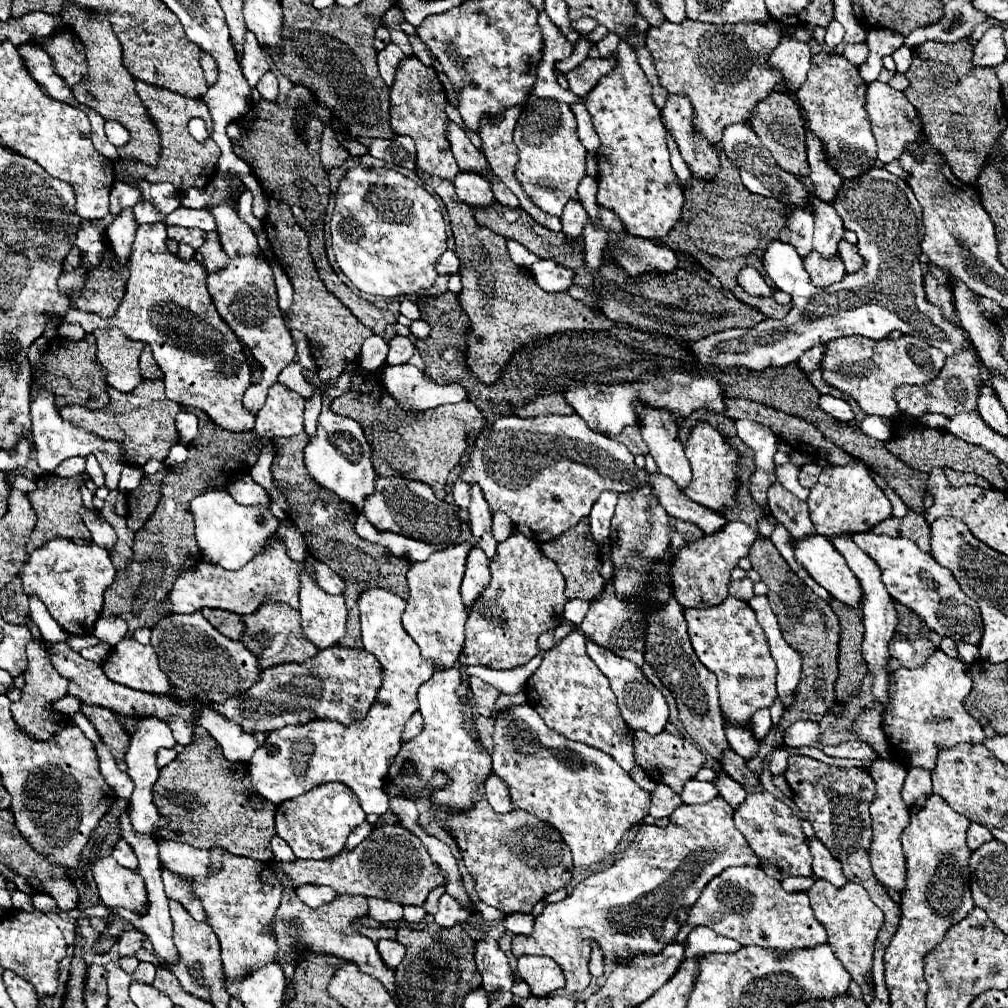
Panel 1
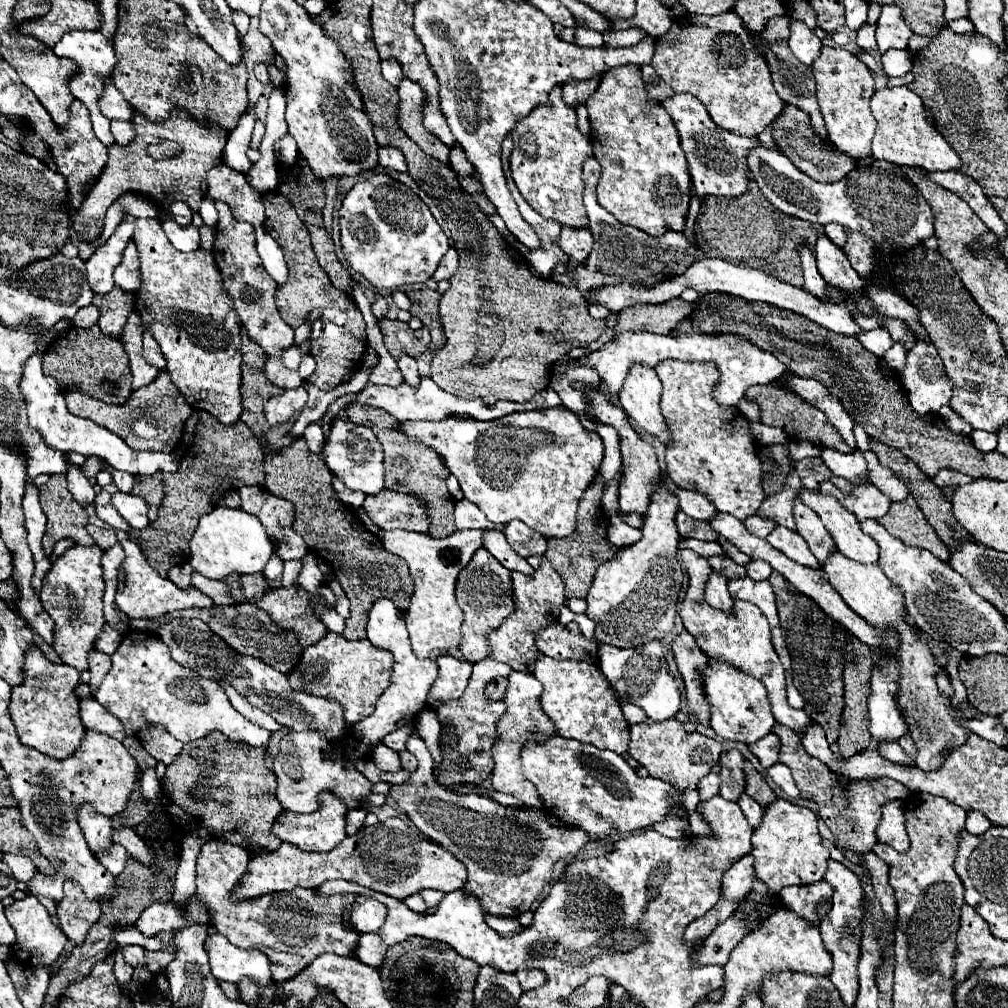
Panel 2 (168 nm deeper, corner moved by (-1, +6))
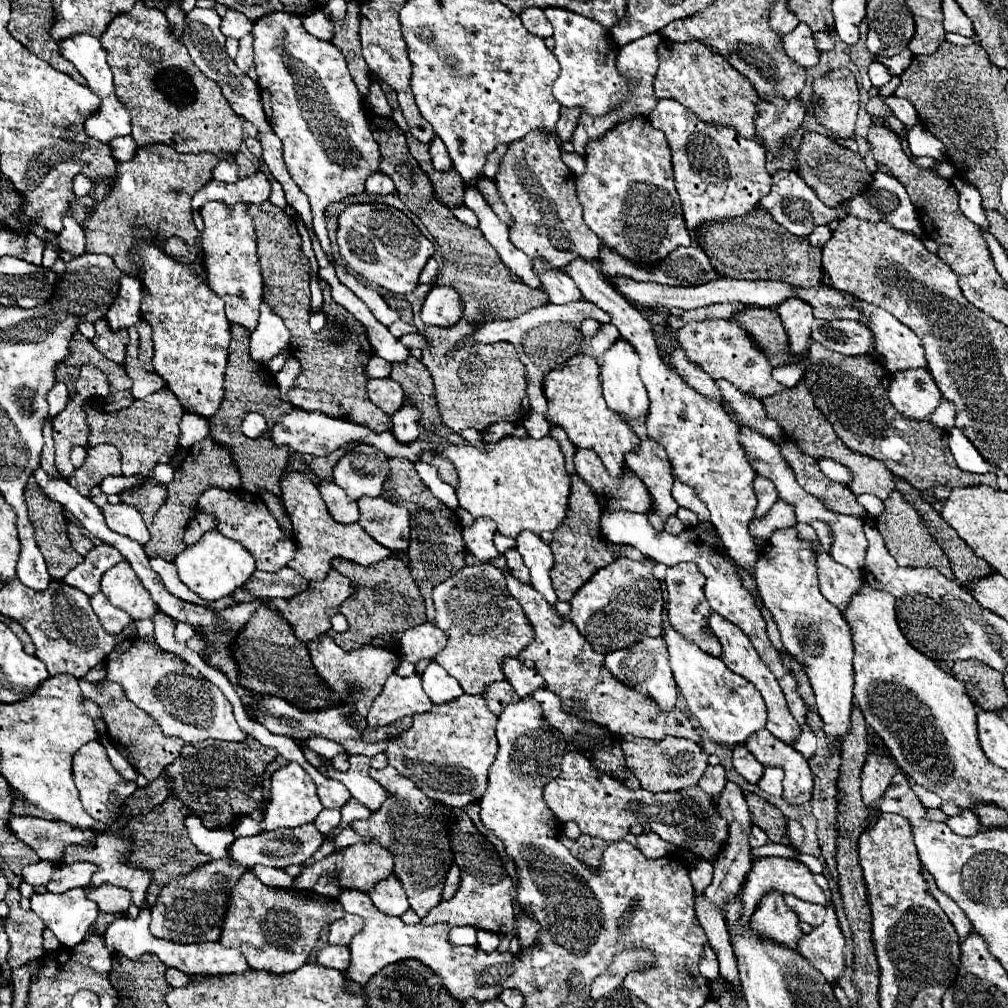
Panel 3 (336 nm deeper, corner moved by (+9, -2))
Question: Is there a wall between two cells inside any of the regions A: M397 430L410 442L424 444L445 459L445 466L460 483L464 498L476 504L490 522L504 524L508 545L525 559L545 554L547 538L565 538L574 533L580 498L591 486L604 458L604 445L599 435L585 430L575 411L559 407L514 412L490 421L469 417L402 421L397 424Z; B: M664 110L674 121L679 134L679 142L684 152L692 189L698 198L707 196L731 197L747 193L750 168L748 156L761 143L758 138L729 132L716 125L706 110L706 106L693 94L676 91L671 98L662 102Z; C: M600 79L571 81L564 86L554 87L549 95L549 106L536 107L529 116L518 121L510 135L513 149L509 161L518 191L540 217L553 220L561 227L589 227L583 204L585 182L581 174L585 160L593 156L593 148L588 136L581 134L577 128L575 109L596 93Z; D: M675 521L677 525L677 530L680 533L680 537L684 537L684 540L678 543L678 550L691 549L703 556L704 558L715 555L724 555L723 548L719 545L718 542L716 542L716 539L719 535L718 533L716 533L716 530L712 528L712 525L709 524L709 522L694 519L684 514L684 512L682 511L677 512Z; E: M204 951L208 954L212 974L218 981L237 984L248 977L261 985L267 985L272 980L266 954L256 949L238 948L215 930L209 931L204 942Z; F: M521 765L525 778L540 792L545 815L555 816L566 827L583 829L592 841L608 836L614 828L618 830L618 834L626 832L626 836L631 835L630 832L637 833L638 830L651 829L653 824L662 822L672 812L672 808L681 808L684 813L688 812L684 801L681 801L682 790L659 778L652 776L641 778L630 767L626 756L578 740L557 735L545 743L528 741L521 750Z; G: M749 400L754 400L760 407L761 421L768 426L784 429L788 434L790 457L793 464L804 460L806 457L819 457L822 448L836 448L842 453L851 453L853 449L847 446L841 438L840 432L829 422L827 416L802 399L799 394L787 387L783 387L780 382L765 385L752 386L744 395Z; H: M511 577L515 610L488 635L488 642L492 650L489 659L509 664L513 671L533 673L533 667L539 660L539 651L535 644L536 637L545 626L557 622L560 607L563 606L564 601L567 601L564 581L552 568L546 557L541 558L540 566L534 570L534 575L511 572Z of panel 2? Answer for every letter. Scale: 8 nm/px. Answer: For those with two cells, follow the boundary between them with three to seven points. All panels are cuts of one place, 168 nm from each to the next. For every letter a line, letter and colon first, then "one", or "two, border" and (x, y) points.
A: two, border (504, 524), (512, 519), (522, 521), (541, 533), (546, 539)
B: one
C: two, border (561, 86), (561, 98), (574, 109)
D: two, border (684, 539), (686, 537), (696, 537), (701, 540), (715, 541)
E: one
F: one
G: two, border (791, 441), (808, 440), (820, 449)
H: one

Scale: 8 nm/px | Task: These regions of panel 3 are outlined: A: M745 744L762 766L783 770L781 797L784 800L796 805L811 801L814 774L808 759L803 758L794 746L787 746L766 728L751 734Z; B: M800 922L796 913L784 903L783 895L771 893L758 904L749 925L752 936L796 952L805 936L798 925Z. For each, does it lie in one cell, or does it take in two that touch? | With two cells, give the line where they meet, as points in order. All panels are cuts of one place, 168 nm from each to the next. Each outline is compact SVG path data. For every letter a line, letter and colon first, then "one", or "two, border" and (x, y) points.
A: one
B: one

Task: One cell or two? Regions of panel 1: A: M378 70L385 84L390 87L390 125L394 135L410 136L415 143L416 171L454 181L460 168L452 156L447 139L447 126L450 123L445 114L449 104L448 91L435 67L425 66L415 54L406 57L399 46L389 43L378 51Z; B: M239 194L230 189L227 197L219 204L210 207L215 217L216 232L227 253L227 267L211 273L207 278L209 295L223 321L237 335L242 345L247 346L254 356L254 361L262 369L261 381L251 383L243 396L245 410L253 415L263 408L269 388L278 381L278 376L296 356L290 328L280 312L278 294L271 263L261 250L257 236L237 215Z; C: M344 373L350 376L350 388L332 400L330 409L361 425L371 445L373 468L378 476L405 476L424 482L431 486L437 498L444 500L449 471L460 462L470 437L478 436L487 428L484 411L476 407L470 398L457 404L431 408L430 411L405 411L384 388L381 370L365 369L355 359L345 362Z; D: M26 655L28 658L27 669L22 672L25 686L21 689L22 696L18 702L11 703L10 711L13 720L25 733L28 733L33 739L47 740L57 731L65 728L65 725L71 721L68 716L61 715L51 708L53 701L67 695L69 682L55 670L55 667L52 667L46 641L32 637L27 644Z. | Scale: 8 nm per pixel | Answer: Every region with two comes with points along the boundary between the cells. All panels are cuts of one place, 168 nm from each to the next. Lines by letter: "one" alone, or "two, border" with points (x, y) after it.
A: two, border (406, 57), (398, 64), (390, 87)
B: one
C: one
D: one

